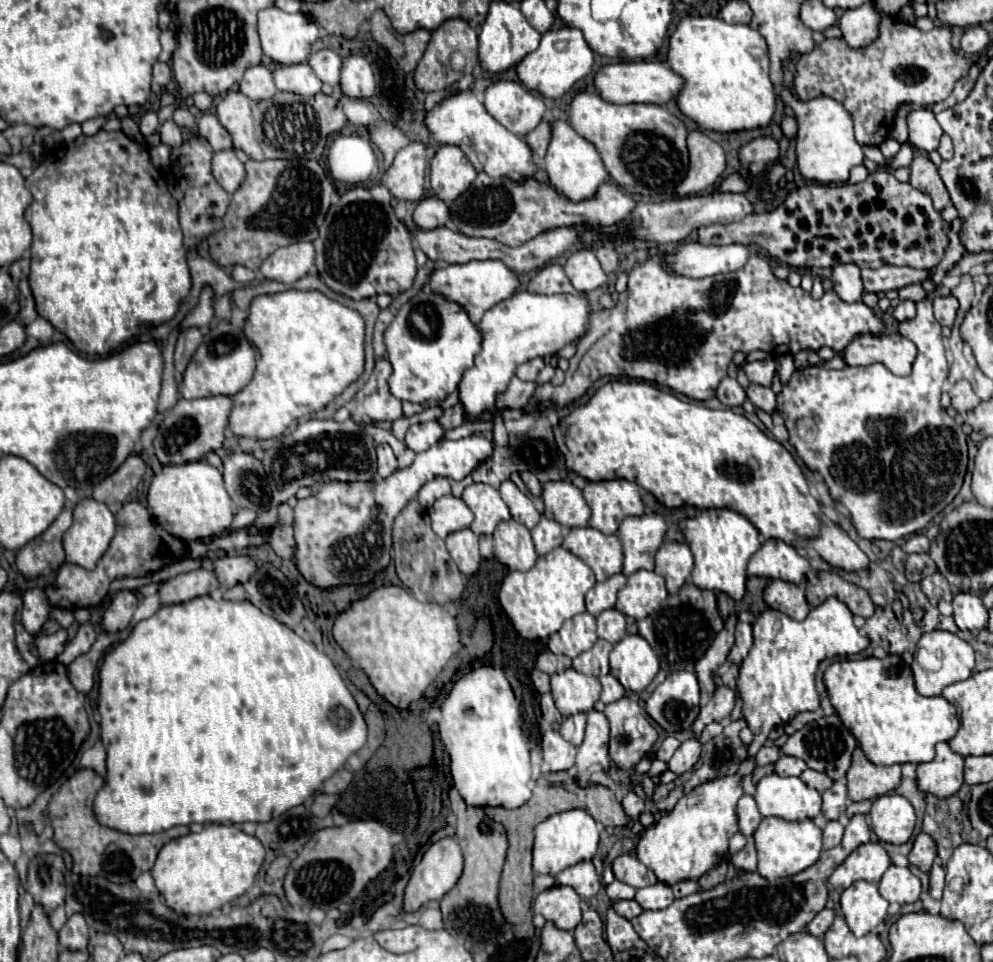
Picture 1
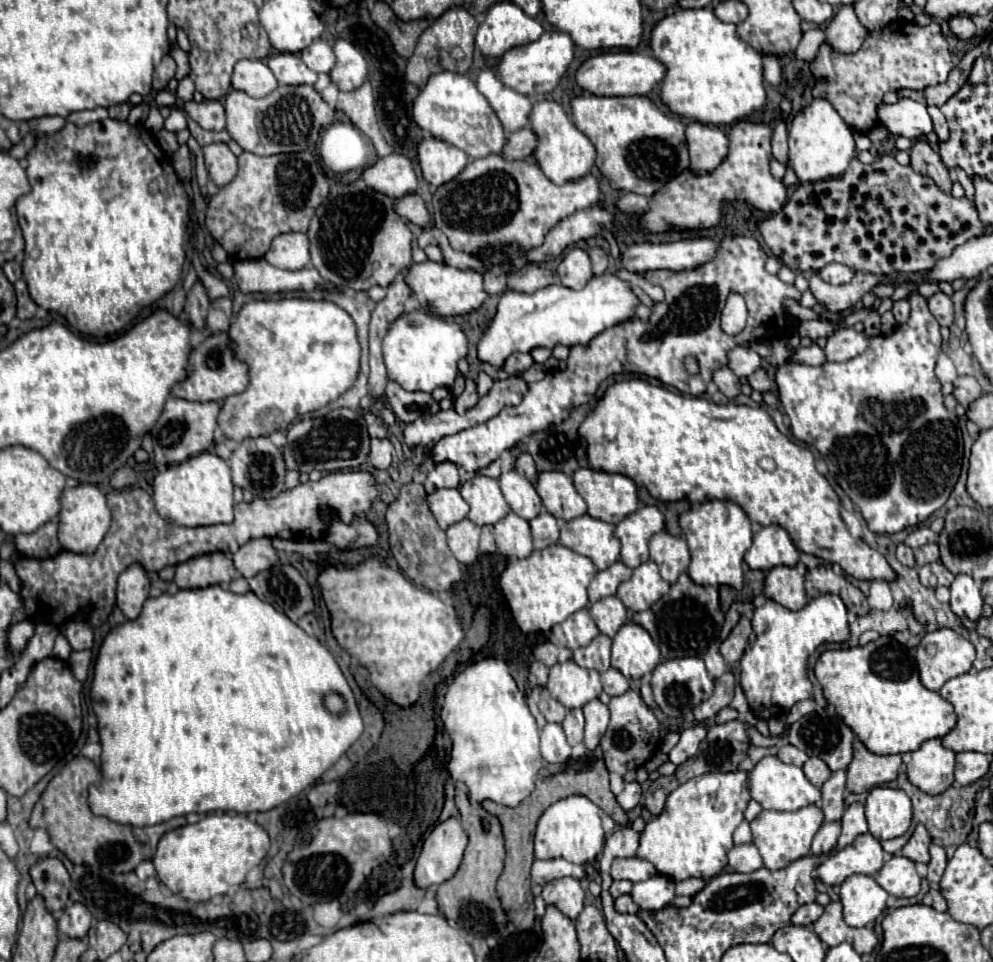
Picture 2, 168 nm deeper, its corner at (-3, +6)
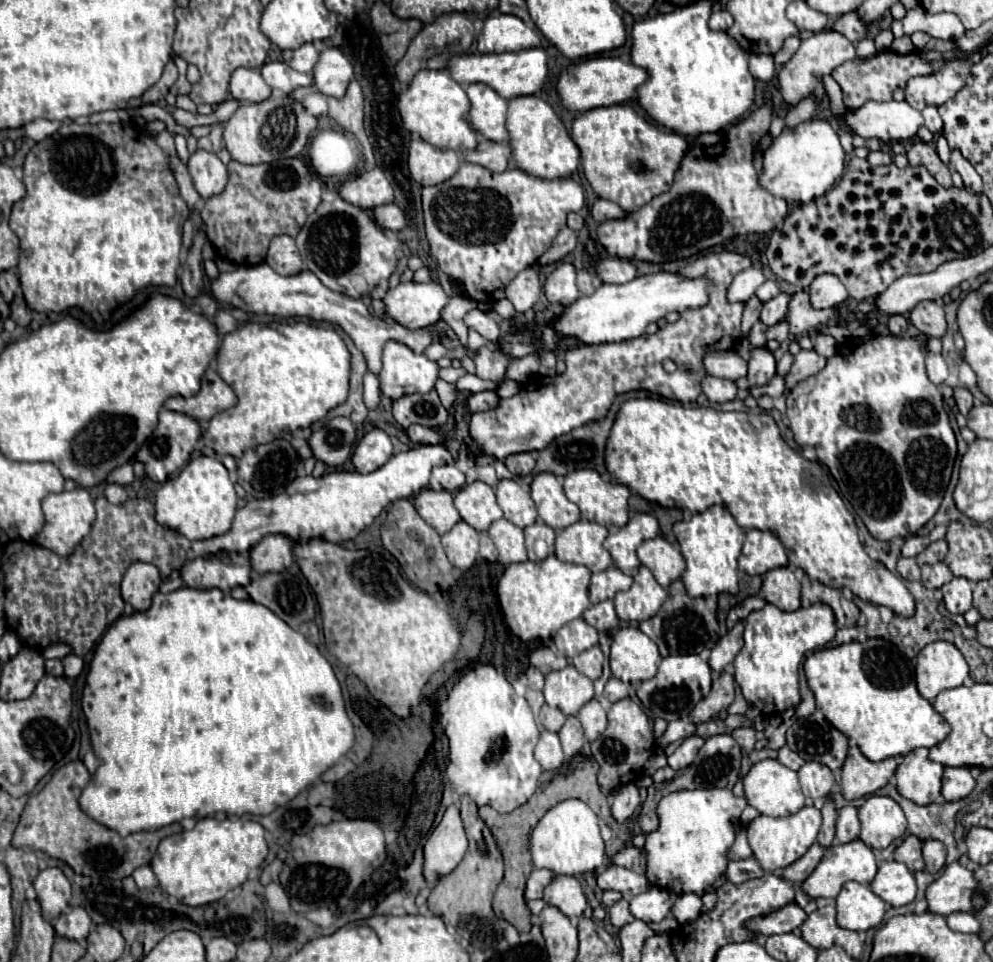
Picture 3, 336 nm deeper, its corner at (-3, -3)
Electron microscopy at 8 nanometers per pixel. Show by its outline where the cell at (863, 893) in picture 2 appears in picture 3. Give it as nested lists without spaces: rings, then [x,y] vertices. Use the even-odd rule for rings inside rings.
[[[847,881],[837,897],[837,923],[843,929],[867,931],[883,921],[885,903],[869,885]]]

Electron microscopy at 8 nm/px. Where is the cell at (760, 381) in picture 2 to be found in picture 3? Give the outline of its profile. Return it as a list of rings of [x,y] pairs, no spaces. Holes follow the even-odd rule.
[[[759,347],[753,351],[751,359],[749,359],[749,385],[751,387],[759,387],[759,385],[767,385],[775,375],[775,359],[773,353],[767,347]]]

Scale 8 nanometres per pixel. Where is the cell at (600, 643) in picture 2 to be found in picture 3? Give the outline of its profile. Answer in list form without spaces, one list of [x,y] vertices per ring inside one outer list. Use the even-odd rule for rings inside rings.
[[[599,645],[583,651],[581,655],[573,657],[571,663],[575,665],[575,669],[583,675],[587,675],[591,681],[599,679],[601,673],[603,673],[603,663],[605,663],[605,657],[603,657],[603,651]]]

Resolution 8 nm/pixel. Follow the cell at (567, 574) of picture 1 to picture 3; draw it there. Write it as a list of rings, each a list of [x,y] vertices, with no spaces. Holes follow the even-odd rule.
[[[549,555],[543,561],[509,565],[497,583],[497,595],[511,633],[523,641],[539,639],[552,651],[565,656],[565,643],[559,631],[565,623],[581,617],[591,605],[587,597],[589,579],[591,571],[587,567],[559,561],[555,555]]]

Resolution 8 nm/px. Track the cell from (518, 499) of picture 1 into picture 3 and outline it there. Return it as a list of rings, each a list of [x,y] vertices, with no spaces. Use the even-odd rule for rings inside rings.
[[[499,481],[495,493],[507,521],[515,523],[517,527],[527,527],[537,521],[537,509],[529,491],[519,487],[515,481]]]

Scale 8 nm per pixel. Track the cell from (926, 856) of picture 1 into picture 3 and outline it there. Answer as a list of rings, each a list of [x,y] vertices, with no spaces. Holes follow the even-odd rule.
[[[909,835],[897,849],[895,849],[895,861],[905,863],[913,873],[925,869],[923,861],[923,841],[915,835]]]

